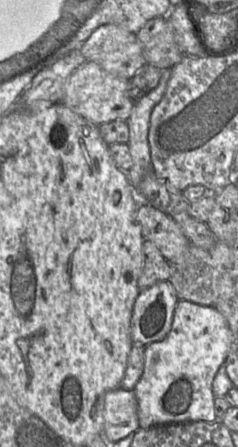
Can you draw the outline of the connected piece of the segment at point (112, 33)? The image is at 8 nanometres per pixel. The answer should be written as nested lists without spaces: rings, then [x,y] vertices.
[[[102,25],[85,41],[80,51],[87,61],[100,65],[107,72],[131,79],[146,65],[142,46],[136,34],[116,25]]]

